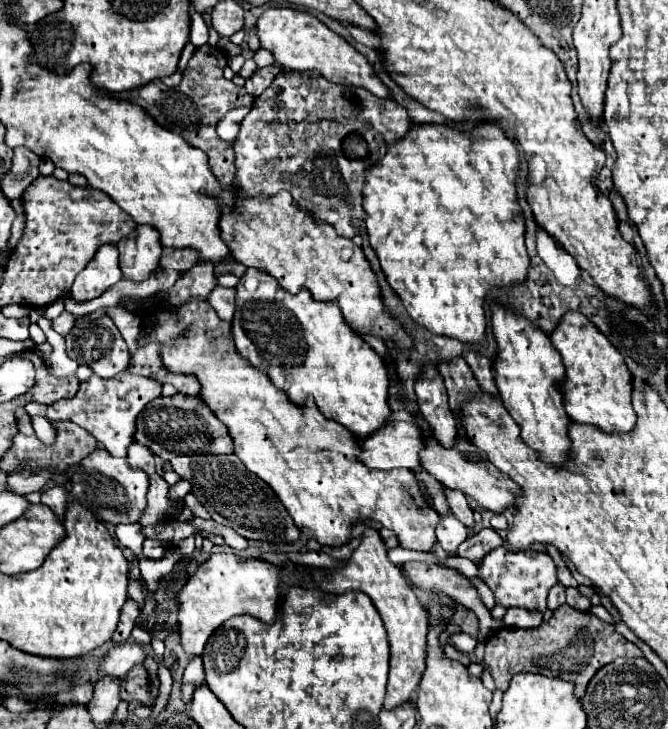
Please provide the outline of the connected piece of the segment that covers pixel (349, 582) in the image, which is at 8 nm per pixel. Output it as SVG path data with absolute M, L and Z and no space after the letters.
M367 528L363 532L361 546L353 552L353 556L347 560L347 564L339 570L331 572L331 580L325 576L319 580L319 588L325 592L349 592L359 590L365 592L375 608L379 610L383 624L389 634L389 646L391 646L391 662L389 662L389 684L387 684L387 696L385 696L385 710L395 710L403 706L411 696L415 694L421 674L425 670L425 654L427 654L427 612L419 604L415 592L407 584L401 570L389 562L387 548L383 546L377 530Z

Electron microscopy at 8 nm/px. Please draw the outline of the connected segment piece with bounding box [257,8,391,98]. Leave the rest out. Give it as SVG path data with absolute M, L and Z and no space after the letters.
M267 8L257 20L257 34L261 40L261 48L267 48L275 56L275 62L285 70L315 70L335 84L365 88L379 98L391 96L389 88L379 80L367 58L309 12L291 8Z

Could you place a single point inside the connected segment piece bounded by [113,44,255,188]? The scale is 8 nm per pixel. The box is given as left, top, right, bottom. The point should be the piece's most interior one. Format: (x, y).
(205, 95)

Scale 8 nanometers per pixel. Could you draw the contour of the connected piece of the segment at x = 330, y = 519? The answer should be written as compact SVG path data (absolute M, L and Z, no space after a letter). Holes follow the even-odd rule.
M191 298L187 304L173 308L173 306L159 306L159 308L147 308L149 316L155 318L155 330L145 340L139 338L139 344L145 342L161 342L163 344L163 364L171 372L187 372L195 374L201 382L201 398L207 402L207 406L215 412L219 420L229 428L229 434L235 442L235 454L245 464L249 472L259 476L263 482L267 482L275 496L281 500L289 516L293 518L295 526L307 536L315 538L319 544L327 546L345 546L351 540L351 526L357 520L371 518L383 528L393 530L393 534L399 540L401 548L411 550L431 550L437 544L435 538L435 526L439 524L441 516L435 512L433 506L427 504L425 494L421 492L419 480L409 470L371 470L361 460L361 446L355 434L351 434L347 428L329 420L321 414L315 402L307 402L303 410L299 406L291 404L287 400L287 394L277 390L273 382L259 370L255 370L233 346L231 338L231 324L223 322L215 310L209 306L207 300ZM185 332L183 340L177 340L177 336Z

